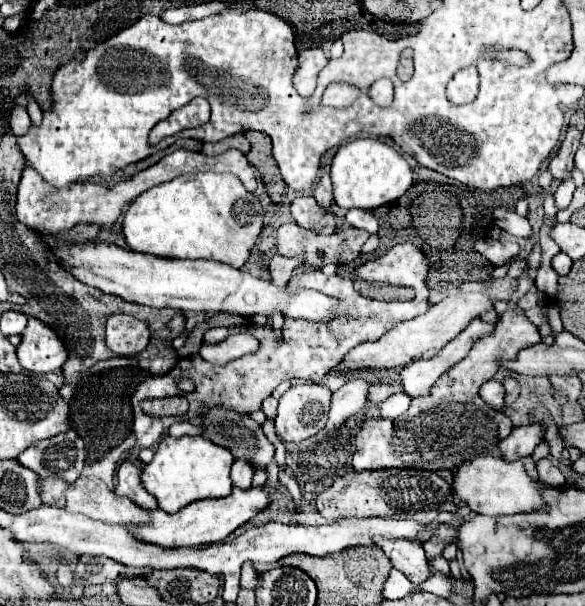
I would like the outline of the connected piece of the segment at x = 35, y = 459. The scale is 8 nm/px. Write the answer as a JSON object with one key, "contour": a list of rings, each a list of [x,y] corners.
{"contour":[[[70,428],[64,434],[40,440],[26,448],[26,452],[18,456],[18,462],[34,470],[40,478],[56,476],[64,482],[74,482],[84,466],[84,444]]]}

